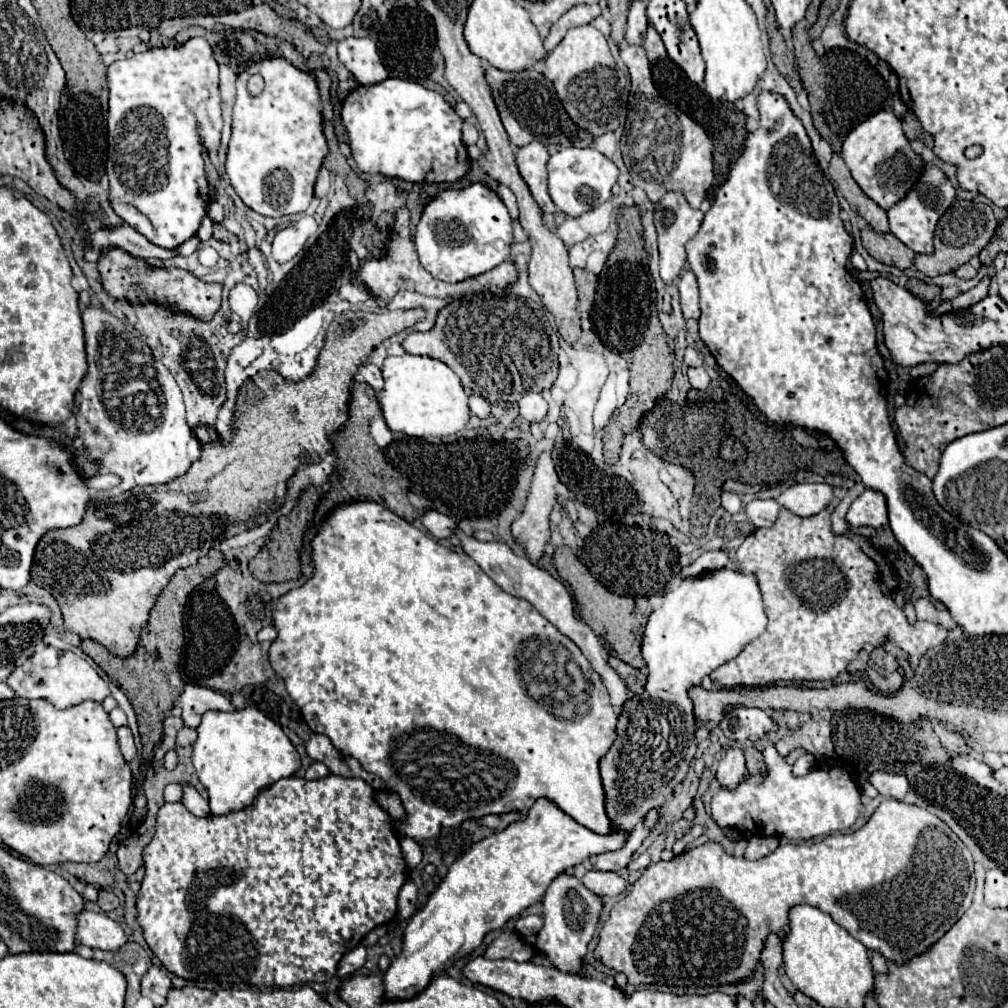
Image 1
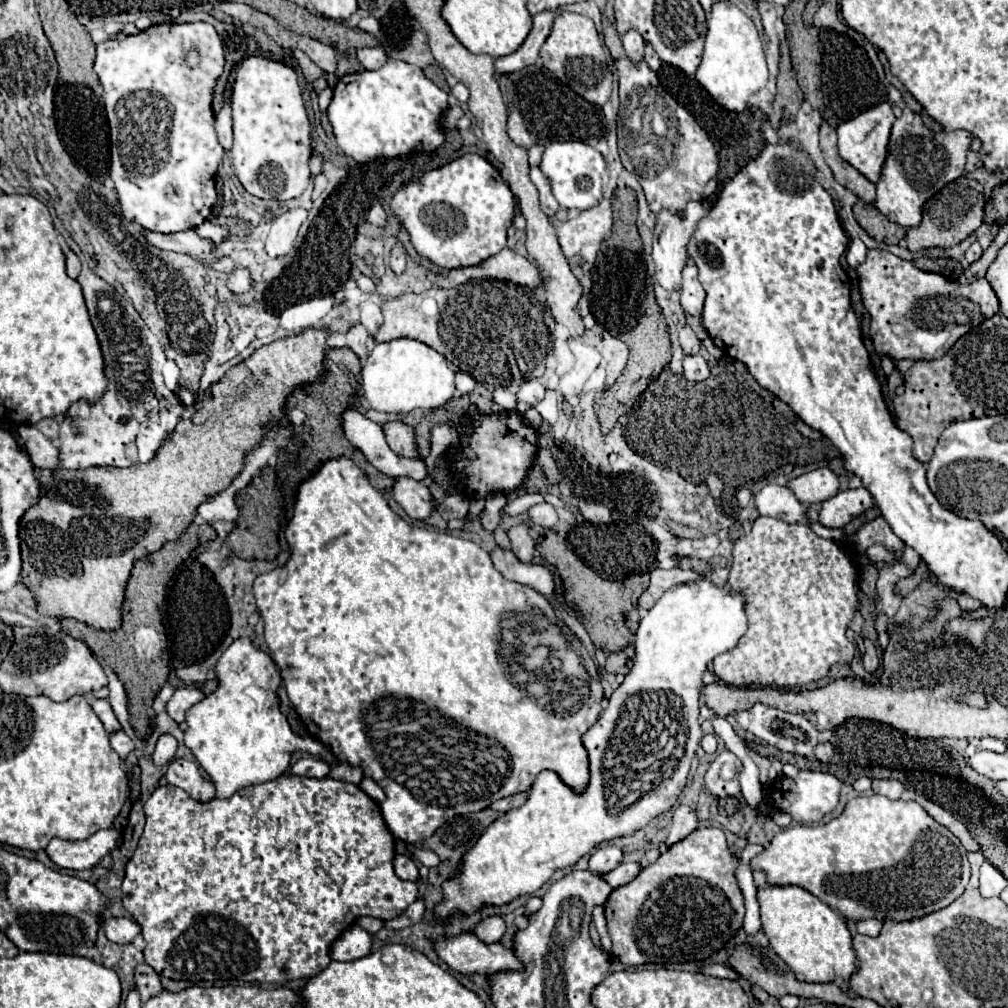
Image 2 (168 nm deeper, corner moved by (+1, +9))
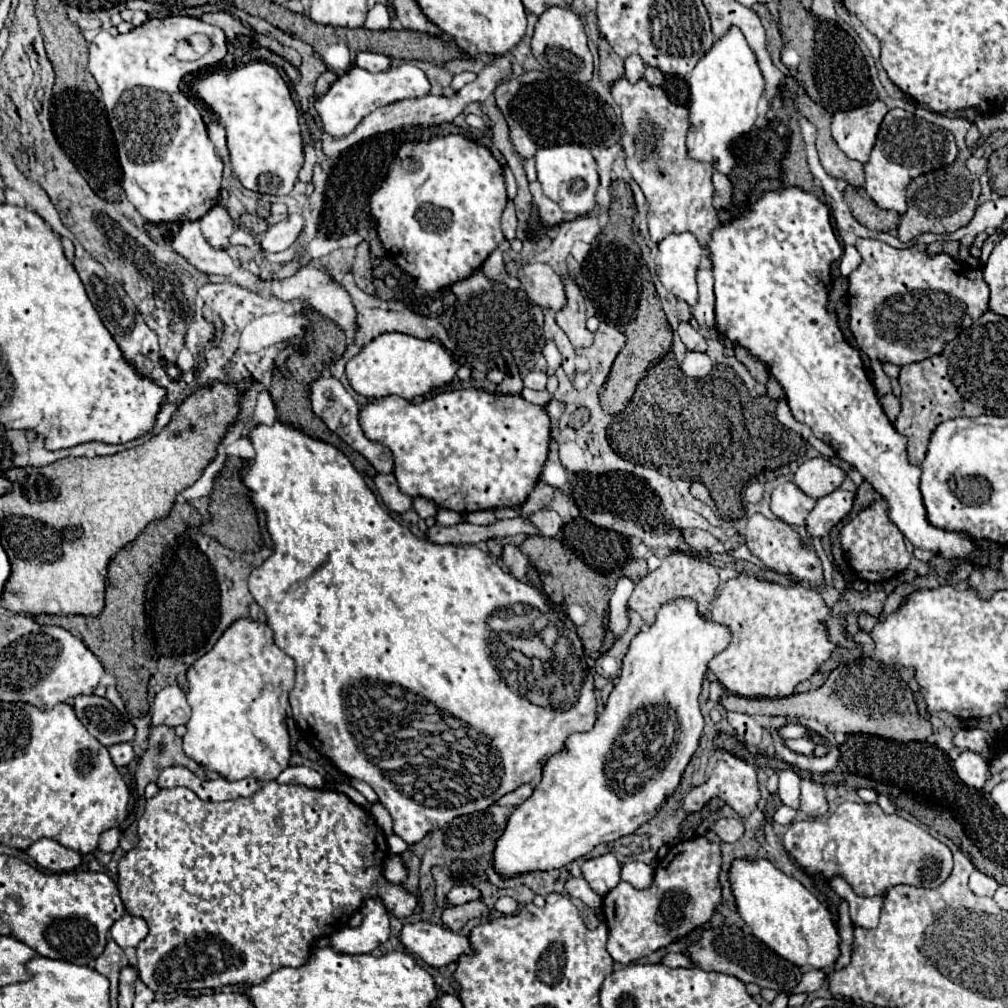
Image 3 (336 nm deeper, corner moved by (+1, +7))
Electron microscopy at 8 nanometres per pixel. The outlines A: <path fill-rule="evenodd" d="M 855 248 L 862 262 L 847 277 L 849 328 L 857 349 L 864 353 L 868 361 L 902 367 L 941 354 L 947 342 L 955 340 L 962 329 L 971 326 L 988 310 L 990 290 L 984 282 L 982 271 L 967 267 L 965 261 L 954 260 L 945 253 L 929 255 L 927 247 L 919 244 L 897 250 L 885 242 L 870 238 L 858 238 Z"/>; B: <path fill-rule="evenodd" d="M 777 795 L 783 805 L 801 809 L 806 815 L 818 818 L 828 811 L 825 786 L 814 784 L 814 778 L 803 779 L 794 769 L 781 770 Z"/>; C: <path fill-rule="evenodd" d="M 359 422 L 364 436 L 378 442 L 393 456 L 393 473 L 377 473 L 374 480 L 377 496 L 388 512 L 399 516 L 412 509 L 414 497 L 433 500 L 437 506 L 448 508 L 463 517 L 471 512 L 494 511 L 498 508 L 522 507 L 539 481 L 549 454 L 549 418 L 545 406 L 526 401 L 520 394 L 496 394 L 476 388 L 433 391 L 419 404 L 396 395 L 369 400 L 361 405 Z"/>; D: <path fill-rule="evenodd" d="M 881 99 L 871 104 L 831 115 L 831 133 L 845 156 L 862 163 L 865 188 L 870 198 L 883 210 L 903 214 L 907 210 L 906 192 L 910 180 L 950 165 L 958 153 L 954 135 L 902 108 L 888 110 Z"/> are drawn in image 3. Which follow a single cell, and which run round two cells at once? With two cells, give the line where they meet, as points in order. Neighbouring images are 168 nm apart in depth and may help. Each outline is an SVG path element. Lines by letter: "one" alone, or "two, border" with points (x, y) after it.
A: one
B: two, border (802, 778), (800, 780), (801, 808)
C: two, border (393, 472), (397, 487), (412, 498)
D: two, border (888, 110), (881, 119), (867, 160), (862, 164)

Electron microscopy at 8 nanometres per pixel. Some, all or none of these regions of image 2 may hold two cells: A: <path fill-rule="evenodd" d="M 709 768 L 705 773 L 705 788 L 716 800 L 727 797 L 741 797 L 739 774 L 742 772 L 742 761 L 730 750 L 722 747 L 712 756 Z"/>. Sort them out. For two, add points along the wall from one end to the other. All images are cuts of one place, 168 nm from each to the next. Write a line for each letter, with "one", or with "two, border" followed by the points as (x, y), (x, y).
A: one

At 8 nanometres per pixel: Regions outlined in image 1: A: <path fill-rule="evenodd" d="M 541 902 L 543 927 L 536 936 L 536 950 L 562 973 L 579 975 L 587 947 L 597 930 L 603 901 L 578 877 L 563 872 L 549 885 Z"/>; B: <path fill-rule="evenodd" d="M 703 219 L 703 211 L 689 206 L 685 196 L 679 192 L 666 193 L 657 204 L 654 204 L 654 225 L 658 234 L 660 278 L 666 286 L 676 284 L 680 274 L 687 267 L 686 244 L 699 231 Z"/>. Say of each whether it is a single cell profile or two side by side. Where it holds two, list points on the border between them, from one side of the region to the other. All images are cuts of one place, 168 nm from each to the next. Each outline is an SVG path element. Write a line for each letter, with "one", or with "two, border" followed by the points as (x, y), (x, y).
A: one
B: one

